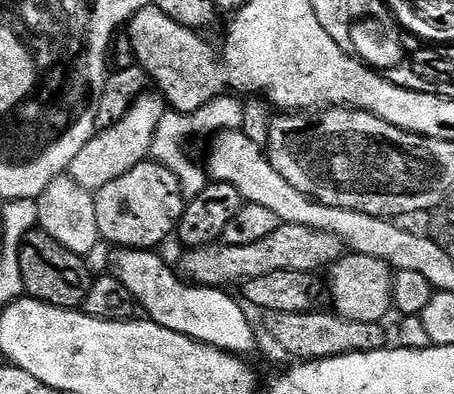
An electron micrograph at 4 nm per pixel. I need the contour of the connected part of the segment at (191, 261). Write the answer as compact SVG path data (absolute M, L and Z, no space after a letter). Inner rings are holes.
M281 223L270 237L262 237L262 241L254 241L254 245L226 245L222 241L211 243L209 247L193 247L183 252L178 271L187 282L202 287L231 288L231 283L242 285L254 277L264 277L266 273L279 271L319 272L319 267L327 268L343 256L344 246L336 234L324 230L310 229L309 226Z

